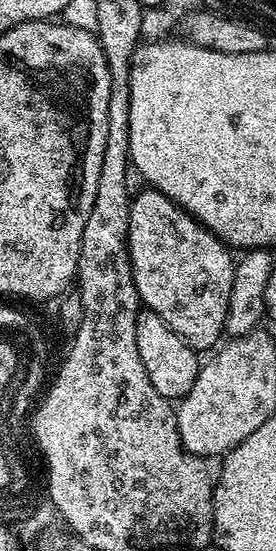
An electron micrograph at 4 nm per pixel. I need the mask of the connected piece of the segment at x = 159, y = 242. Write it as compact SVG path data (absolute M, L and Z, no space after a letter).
M142 189L132 196L129 204L129 260L142 304L148 310L159 313L161 320L187 346L204 353L208 347L216 348L222 342L221 335L226 334L225 322L231 301L235 255L221 238L208 231L194 215L186 213L162 191Z

